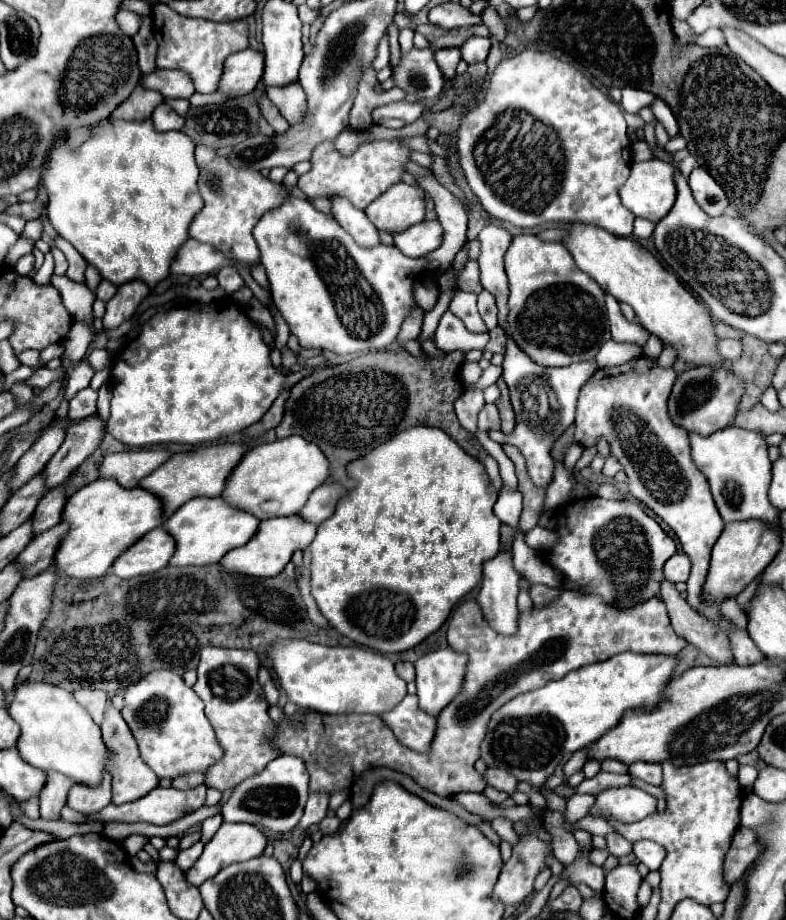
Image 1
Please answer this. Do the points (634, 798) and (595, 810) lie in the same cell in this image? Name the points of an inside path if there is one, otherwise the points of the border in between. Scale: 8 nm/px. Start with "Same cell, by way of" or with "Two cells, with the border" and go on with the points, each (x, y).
Same cell, by way of (634, 799)

